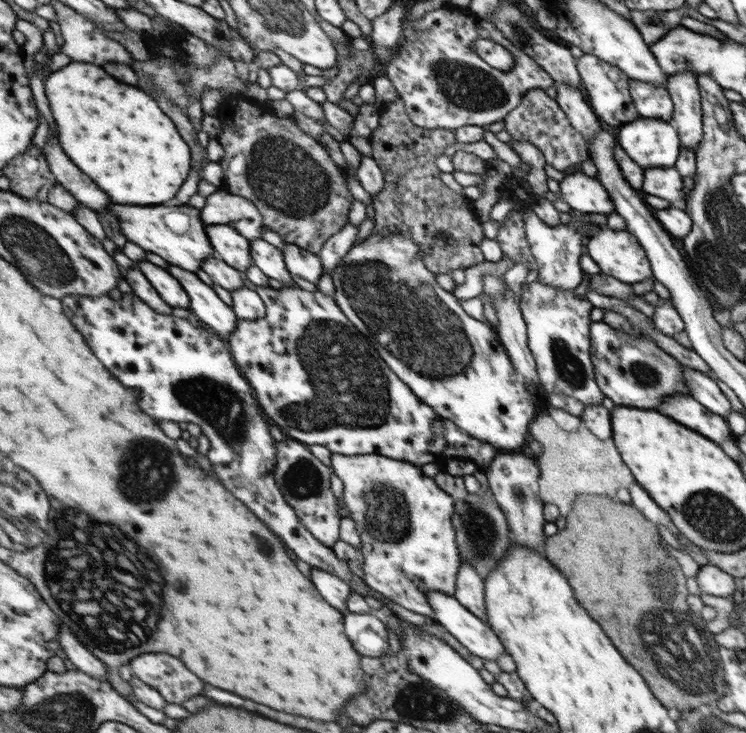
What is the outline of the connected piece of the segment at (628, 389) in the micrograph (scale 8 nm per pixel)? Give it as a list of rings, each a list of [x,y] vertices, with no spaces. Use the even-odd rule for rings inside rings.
[[[597,321],[591,326],[590,350],[599,386],[615,406],[656,410],[672,394],[691,396],[691,389],[684,381],[686,372],[679,359],[642,334],[640,337],[630,336],[630,333]]]

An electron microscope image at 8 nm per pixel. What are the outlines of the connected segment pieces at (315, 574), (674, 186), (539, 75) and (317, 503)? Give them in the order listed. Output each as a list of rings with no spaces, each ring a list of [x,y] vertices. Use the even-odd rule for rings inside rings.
[[[318,567],[311,568],[310,578],[312,582],[316,582],[316,586],[320,586],[320,594],[324,594],[328,602],[332,602],[332,607],[347,613],[347,602],[354,590],[344,579]]]
[[[673,167],[651,168],[645,171],[641,193],[664,199],[672,207],[685,210],[687,204],[686,200],[682,201],[685,195],[682,181],[683,178]]]
[[[444,7],[430,10],[420,18],[412,18],[412,30],[416,32],[416,40],[404,39],[398,56],[386,65],[387,77],[392,81],[397,93],[406,104],[407,114],[411,122],[425,129],[447,129],[454,132],[464,126],[488,127],[496,122],[504,121],[504,117],[520,104],[522,96],[529,90],[550,88],[555,80],[535,61],[531,55],[520,48],[514,48],[513,43],[502,36],[502,32],[490,21],[481,19],[475,14],[459,14],[457,11]],[[478,38],[486,38],[497,42],[500,46],[510,49],[514,56],[514,67],[509,71],[491,67],[474,51],[474,43]]]
[[[285,436],[284,440],[275,444],[278,451],[278,467],[275,469],[275,482],[280,486],[286,495],[287,501],[295,507],[304,526],[324,546],[332,547],[340,540],[341,516],[338,508],[338,499],[330,489],[330,478],[332,471],[330,467],[320,462],[308,450],[307,445]]]

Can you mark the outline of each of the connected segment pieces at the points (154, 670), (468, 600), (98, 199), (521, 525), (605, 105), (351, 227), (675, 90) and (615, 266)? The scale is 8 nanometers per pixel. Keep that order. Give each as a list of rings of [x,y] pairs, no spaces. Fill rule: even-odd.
[[[170,654],[140,655],[129,668],[134,676],[162,692],[169,703],[184,704],[206,688],[206,682],[200,676],[188,670],[180,658]]]
[[[466,561],[459,570],[458,585],[453,595],[462,607],[487,624],[484,591],[485,581],[476,572],[476,567]]]
[[[48,138],[45,145],[45,154],[49,160],[59,182],[71,193],[78,198],[83,206],[90,206],[98,212],[104,212],[110,208],[110,204],[114,204],[112,196],[108,192],[104,192],[86,172],[82,172],[72,158],[64,152],[60,140],[56,138]]]
[[[500,452],[496,453],[496,458],[492,461],[491,468],[484,470],[488,478],[491,490],[495,495],[496,502],[507,515],[507,522],[510,530],[517,537],[515,544],[532,546],[532,550],[544,552],[544,514],[542,499],[539,495],[538,466],[534,460],[526,458],[523,452]]]
[[[583,54],[578,58],[576,64],[580,78],[582,78],[582,89],[587,97],[594,114],[598,116],[601,123],[606,122],[610,126],[622,126],[624,122],[630,122],[640,117],[633,98],[628,94],[628,75],[617,66],[596,55]]]
[[[348,223],[344,225],[344,228],[342,228],[340,232],[327,240],[323,252],[318,254],[322,259],[321,265],[326,272],[331,274],[331,272],[338,267],[342,259],[355,245],[356,236],[358,236],[358,227],[352,223]]]
[[[688,70],[680,74],[670,74],[666,88],[674,104],[674,115],[669,123],[676,127],[682,149],[695,151],[703,138],[702,106],[697,77]]]
[[[598,228],[587,242],[587,253],[608,274],[626,284],[651,278],[651,262],[639,240],[628,230]]]

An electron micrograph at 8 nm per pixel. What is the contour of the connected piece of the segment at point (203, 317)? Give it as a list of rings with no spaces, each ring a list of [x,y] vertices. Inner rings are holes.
[[[171,264],[167,270],[178,277],[188,290],[192,298],[190,309],[198,316],[200,322],[215,330],[225,340],[229,340],[232,331],[239,324],[238,316],[232,307],[228,306],[195,272]]]

